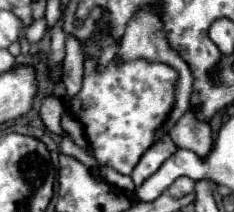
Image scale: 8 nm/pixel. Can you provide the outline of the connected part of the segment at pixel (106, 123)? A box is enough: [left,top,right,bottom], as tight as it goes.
[64,56,178,174]

